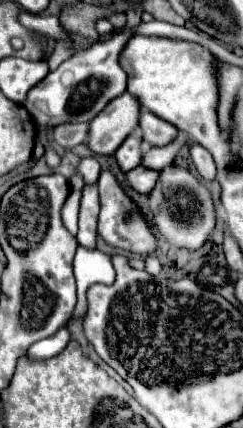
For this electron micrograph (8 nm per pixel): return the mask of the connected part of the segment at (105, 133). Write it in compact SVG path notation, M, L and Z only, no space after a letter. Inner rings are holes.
M122 93L90 121L90 135L86 141L88 147L98 155L112 155L118 145L122 145L122 141L138 127L138 117L138 99L130 93Z

